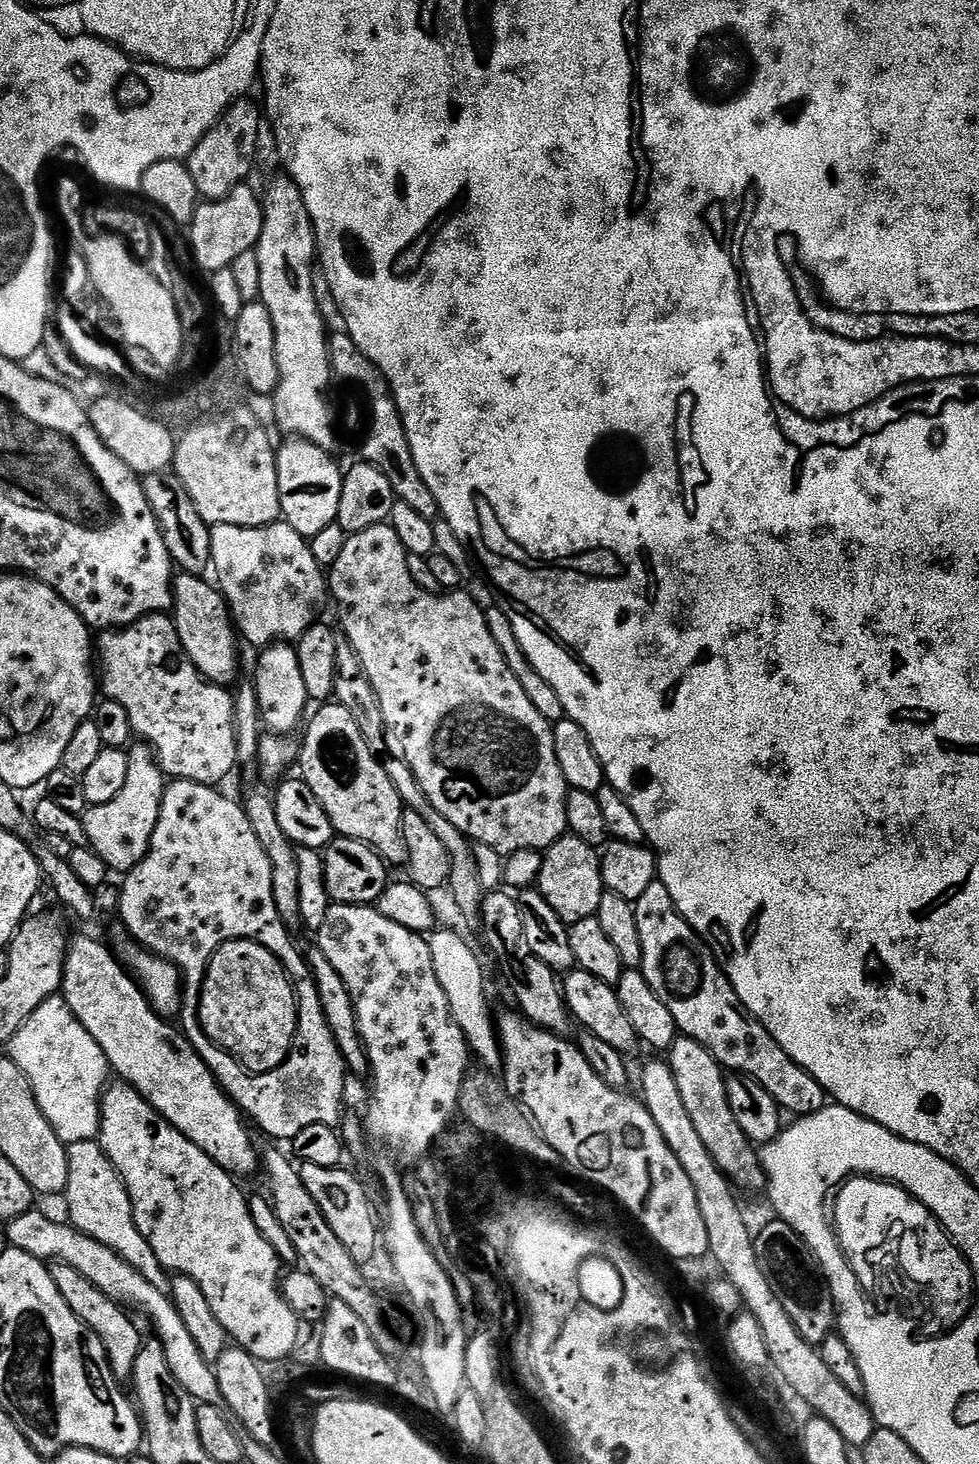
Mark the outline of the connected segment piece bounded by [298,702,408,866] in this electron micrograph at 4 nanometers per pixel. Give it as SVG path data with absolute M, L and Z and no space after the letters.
M324 702L307 721L304 744L298 748L299 775L314 790L314 798L322 802L322 810L330 818L333 829L341 836L360 840L374 849L389 865L407 865L408 851L402 838L400 820L405 807L394 790L394 782L386 778L386 770L374 758L358 722L350 710L335 702Z

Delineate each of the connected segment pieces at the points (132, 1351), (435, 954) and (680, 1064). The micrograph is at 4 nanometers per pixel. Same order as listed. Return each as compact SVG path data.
M53 1263L49 1267L48 1273L50 1278L54 1278L54 1286L58 1286L58 1294L62 1294L62 1298L66 1298L70 1310L74 1310L78 1319L102 1342L108 1355L108 1365L111 1366L116 1379L121 1382L127 1381L131 1377L132 1366L140 1353L142 1343L142 1335L140 1336L139 1330L136 1329L135 1322L127 1316L129 1313L109 1296L102 1294L102 1290L98 1290L98 1286L94 1286L94 1282L90 1282L90 1278L78 1274L78 1270L74 1270L74 1266Z
M433 931L427 937L430 954L434 962L434 974L438 974L438 982L442 990L446 990L446 1002L452 1011L452 1018L460 1027L460 1033L465 1040L473 1057L481 1060L483 1067L494 1069L502 1060L498 1045L498 1034L494 1022L488 1018L488 1000L484 997L484 972L480 969L480 960L476 952L456 932Z
M681 1035L672 1043L666 1059L672 1065L672 1073L678 1082L678 1094L682 1094L686 1114L690 1114L694 1130L698 1130L702 1146L710 1150L714 1162L737 1189L745 1188L746 1191L752 1192L759 1184L761 1187L762 1169L757 1151L752 1141L746 1138L746 1134L742 1134L742 1126L734 1122L734 1114L728 1105L724 1085L725 1069L720 1067L720 1063L702 1045L685 1035Z

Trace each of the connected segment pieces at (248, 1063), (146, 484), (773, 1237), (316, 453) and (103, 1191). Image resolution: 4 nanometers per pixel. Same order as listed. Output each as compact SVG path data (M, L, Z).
M228 940L211 956L200 991L200 1028L215 1047L235 1057L243 1070L252 1075L273 1072L285 1061L296 1036L298 1008L295 987L288 979L283 961L256 940Z
M175 471L155 472L143 477L142 485L146 502L160 523L164 535L166 550L173 565L184 574L204 574L209 571L212 555L210 554L210 526L200 517L186 486L176 477Z
M772 1218L769 1224L764 1224L754 1236L754 1258L758 1262L758 1270L766 1274L766 1282L770 1282L774 1298L782 1302L782 1310L790 1316L790 1322L802 1334L802 1338L813 1346L818 1346L826 1337L833 1335L834 1325L837 1323L836 1303L832 1301L830 1290L825 1285L820 1270L816 1266L816 1259L812 1256L811 1250L806 1246L806 1242L786 1222L779 1218Z
M288 438L283 442L276 453L280 515L283 523L290 525L299 536L310 538L325 526L336 523L344 472L332 461L332 452L324 452L308 440Z
M87 1140L86 1142L74 1142L67 1145L68 1150L68 1187L66 1197L68 1196L68 1216L72 1227L78 1229L82 1234L102 1242L118 1258L122 1258L150 1286L158 1286L158 1290L168 1292L170 1288L169 1273L160 1265L150 1242L142 1238L138 1226L134 1222L132 1213L132 1203L130 1194L126 1190L123 1180L116 1173L116 1168L108 1160L107 1154L100 1148L96 1140Z

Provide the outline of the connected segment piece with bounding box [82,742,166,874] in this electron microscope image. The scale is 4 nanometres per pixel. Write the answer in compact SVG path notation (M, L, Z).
M133 743L127 753L128 769L122 790L118 790L110 802L91 805L82 817L92 851L100 855L113 873L119 874L131 872L132 867L142 863L148 855L166 787L166 777L147 744Z

